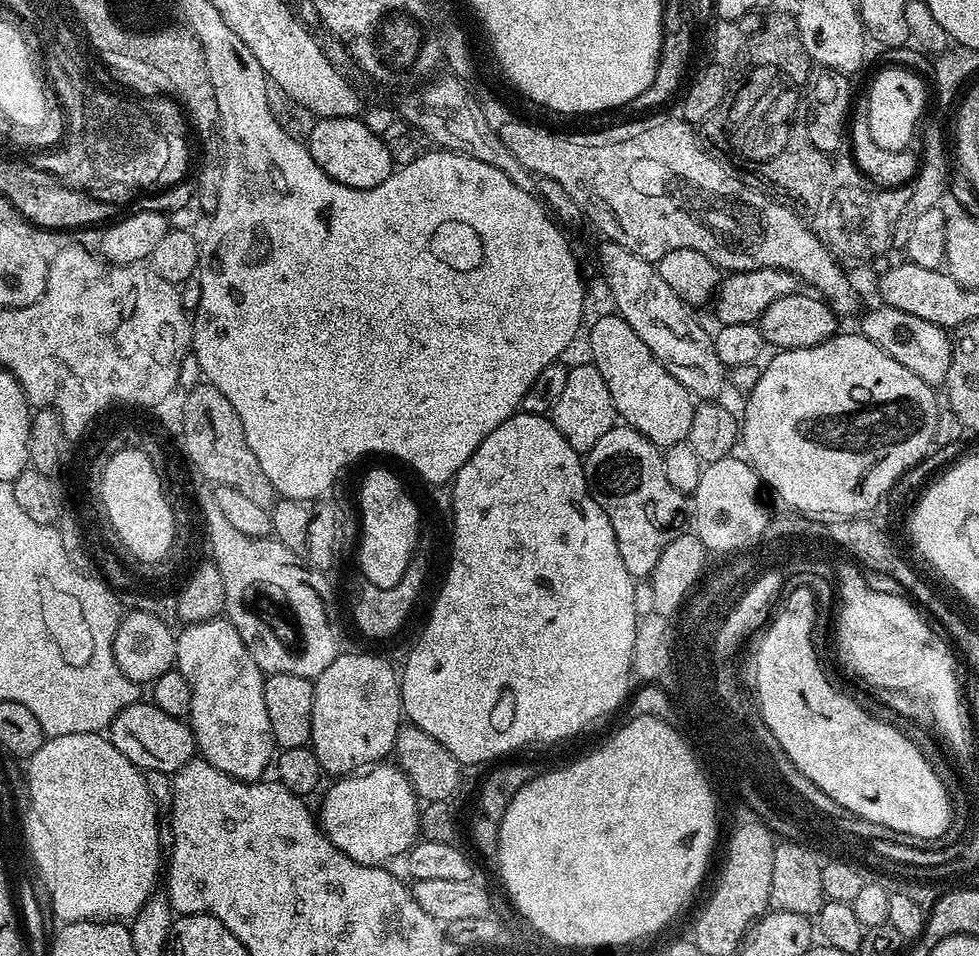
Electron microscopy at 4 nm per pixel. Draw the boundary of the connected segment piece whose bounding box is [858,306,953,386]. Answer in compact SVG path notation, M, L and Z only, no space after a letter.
M872 306L867 310L869 312L860 320L859 335L874 342L874 346L886 350L894 362L902 362L902 366L918 374L922 382L933 386L943 385L952 357L953 337L949 329L934 326L934 322L918 318L918 314L906 314L906 310L894 310L887 306Z

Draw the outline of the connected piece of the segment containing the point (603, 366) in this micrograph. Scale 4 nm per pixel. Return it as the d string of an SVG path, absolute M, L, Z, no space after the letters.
M619 314L611 315L602 316L593 324L588 336L588 346L592 354L590 356L591 363L602 374L606 386L610 389L610 396L614 400L617 417L627 427L641 432L651 444L655 444L661 450L675 444L685 443L690 434L690 422L694 418L694 410L696 409L693 395L678 382L677 378L672 377L663 368L662 362L656 360L646 343L638 338L638 334Z

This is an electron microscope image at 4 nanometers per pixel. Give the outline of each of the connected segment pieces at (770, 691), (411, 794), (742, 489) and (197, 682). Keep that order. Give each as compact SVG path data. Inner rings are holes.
M791 601L782 608L779 619L772 616L770 623L763 629L759 637L760 645L756 648L754 700L758 705L759 719L764 719L769 734L773 736L771 739L800 768L802 774L828 794L833 804L843 811L845 808L860 816L856 818L861 821L889 827L902 834L938 838L953 822L954 804L939 781L935 768L930 766L930 762L923 757L922 750L914 746L899 726L871 716L858 701L851 700L828 681L822 663L812 658L812 651L806 650L806 630L810 626L810 620L806 614L795 612L795 601Z
M395 763L374 764L331 783L320 816L318 812L318 823L342 854L359 864L384 866L395 856L403 857L416 843L422 804L407 774Z
M733 454L727 456L726 458L718 458L718 462L704 464L704 473L702 474L702 478L698 478L698 490L690 500L691 507L694 509L694 516L696 512L694 526L700 529L701 536L704 538L704 540L706 540L708 544L711 544L713 548L736 548L736 545L747 544L751 542L751 540L756 537L756 534L760 532L760 528L763 528L764 515L768 511L767 505L764 504L763 498L760 497L760 488L762 489L760 475L753 470L751 463L749 463L747 459L741 458L739 455Z
M217 618L198 622L197 624L184 624L175 633L176 637L176 661L175 671L190 682L190 710L187 719L192 726L192 733L196 739L199 755L210 766L230 774L235 780L255 782L269 771L274 760L274 753L278 745L272 738L270 730L270 714L266 714L266 698L264 697L265 673L250 658L250 650L238 638L238 630L226 618Z

